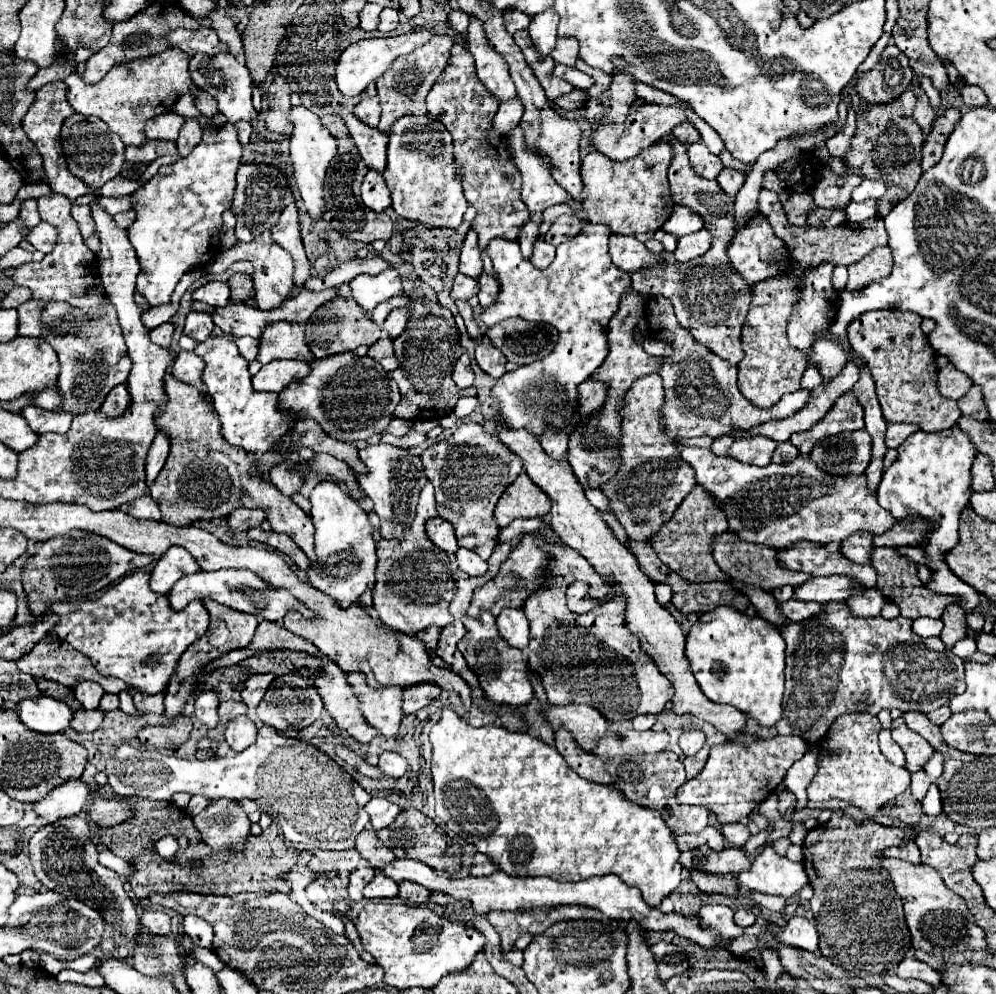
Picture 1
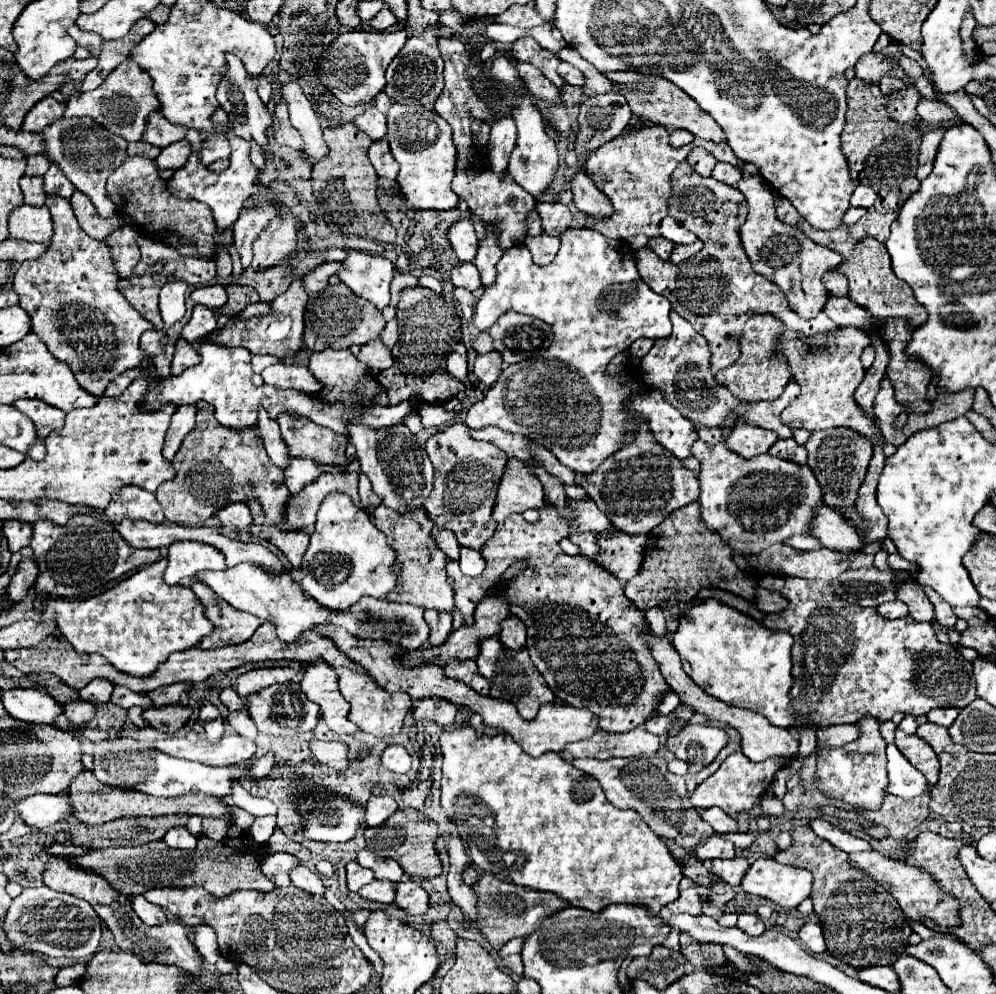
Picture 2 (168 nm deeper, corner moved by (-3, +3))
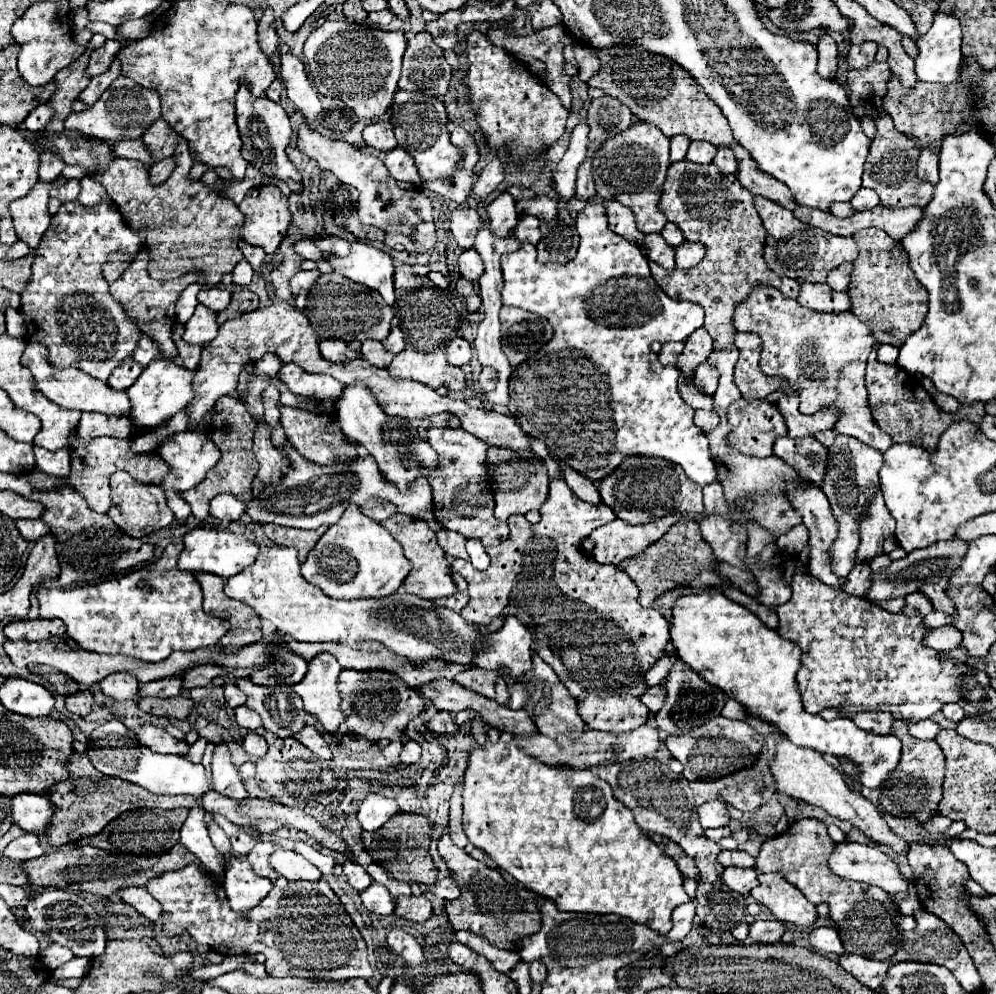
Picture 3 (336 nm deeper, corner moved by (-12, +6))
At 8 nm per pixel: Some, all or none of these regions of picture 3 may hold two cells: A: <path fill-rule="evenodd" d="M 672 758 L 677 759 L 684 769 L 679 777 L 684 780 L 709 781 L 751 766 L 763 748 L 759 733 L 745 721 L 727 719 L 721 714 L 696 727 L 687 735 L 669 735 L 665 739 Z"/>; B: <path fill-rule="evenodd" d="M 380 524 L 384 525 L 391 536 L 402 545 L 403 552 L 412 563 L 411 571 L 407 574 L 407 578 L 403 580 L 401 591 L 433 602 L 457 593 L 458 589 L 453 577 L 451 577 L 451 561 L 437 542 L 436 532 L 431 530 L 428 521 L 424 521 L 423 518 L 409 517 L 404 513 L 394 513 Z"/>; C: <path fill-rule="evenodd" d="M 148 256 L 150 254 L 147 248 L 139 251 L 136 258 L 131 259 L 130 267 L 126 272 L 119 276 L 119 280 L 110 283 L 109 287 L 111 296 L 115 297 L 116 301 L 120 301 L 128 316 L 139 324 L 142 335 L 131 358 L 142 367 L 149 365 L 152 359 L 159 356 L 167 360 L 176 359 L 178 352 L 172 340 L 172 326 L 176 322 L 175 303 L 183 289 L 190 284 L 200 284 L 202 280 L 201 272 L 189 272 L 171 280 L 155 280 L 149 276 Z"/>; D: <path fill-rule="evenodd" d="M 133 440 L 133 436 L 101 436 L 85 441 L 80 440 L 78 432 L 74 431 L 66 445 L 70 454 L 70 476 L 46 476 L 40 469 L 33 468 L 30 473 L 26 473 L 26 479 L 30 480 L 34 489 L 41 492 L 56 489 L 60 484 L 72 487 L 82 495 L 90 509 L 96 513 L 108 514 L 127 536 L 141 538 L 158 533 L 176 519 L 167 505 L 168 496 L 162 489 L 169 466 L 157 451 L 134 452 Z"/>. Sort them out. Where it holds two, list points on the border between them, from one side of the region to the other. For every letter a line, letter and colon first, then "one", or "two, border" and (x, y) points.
A: one
B: one
C: two, border (142, 334), (149, 336), (155, 341), (161, 355)
D: two, border (161, 486), (139, 481), (124, 470), (116, 470), (109, 478), (111, 505), (108, 513)

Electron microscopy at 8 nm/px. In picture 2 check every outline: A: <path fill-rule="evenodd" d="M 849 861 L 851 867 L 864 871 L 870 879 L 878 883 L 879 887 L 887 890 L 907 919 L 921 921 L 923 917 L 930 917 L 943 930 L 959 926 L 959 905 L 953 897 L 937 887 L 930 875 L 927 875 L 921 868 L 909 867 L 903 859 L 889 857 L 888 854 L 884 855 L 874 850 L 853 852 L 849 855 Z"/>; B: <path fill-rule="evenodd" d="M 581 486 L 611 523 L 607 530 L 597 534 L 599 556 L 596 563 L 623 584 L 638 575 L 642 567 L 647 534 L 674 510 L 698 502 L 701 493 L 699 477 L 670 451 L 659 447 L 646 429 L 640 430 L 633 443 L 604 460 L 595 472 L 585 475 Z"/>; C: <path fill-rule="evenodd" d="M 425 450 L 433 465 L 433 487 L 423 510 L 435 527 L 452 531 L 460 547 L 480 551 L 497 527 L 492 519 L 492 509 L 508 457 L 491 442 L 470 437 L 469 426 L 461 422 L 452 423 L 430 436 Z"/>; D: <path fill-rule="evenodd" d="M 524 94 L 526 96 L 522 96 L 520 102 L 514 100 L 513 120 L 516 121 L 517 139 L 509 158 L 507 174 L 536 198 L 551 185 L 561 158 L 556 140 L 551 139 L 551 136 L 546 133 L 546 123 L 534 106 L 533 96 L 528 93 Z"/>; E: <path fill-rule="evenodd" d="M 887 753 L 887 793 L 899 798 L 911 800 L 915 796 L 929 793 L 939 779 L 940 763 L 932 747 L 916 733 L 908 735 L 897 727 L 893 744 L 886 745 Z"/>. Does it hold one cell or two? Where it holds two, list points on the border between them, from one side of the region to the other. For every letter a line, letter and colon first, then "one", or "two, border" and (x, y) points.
A: one
B: two, border (610, 526), (628, 533), (646, 534)
C: one
D: one
E: two, border (893, 743), (897, 750), (921, 773), (926, 782), (931, 786)

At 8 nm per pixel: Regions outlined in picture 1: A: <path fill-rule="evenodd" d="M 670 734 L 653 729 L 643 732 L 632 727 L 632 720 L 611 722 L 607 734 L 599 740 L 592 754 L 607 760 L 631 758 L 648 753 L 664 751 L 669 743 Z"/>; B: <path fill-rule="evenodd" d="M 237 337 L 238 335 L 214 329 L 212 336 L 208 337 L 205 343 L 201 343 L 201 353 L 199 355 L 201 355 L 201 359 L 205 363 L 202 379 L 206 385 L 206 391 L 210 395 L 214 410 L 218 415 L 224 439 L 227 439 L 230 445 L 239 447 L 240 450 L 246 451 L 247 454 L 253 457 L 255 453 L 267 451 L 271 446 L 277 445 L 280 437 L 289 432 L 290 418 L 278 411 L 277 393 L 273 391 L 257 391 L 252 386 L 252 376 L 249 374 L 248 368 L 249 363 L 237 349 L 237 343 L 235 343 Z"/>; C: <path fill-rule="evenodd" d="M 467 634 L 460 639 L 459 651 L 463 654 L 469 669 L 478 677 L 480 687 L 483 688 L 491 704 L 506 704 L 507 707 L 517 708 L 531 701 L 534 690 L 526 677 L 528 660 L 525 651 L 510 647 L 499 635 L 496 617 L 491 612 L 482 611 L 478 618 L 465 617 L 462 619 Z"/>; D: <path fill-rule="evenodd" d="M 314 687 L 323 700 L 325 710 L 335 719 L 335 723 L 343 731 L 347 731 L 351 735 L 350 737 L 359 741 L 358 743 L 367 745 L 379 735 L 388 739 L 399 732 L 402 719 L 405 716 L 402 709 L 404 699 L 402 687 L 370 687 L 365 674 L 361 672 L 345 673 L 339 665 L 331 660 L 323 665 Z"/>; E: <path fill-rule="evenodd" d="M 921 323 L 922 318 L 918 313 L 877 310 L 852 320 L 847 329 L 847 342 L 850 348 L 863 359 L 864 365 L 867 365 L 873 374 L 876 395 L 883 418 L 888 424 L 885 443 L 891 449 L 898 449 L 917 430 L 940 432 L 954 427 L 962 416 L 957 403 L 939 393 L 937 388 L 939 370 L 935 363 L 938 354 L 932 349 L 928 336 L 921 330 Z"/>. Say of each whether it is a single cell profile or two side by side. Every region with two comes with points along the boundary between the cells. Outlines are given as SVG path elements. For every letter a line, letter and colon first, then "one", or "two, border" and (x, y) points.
A: one
B: one
C: one
D: two, border (347, 673), (346, 681), (352, 687), (360, 702), (362, 716), (380, 734)
E: two, border (888, 424), (890, 422), (909, 422), (913, 423), (918, 429)

